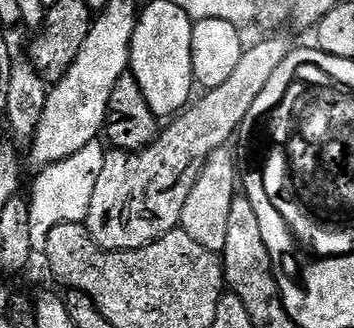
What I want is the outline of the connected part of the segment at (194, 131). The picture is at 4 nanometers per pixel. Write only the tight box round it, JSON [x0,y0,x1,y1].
[83,35,293,250]

